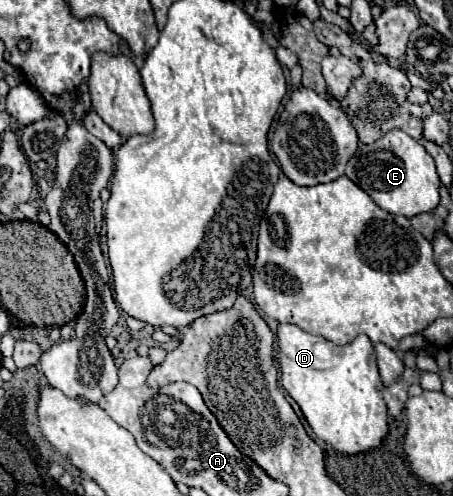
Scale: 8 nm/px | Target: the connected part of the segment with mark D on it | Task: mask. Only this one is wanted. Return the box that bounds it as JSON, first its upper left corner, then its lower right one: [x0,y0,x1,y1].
[277,324,389,456]

